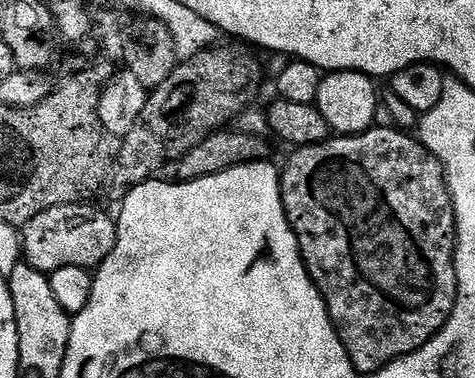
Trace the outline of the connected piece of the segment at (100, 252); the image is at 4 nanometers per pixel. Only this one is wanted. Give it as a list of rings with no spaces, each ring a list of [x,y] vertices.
[[[93,203],[65,204],[44,210],[32,223],[25,225],[22,236],[22,254],[25,263],[37,272],[47,274],[66,266],[97,269],[112,254],[116,246],[118,225],[113,215],[93,208]]]

